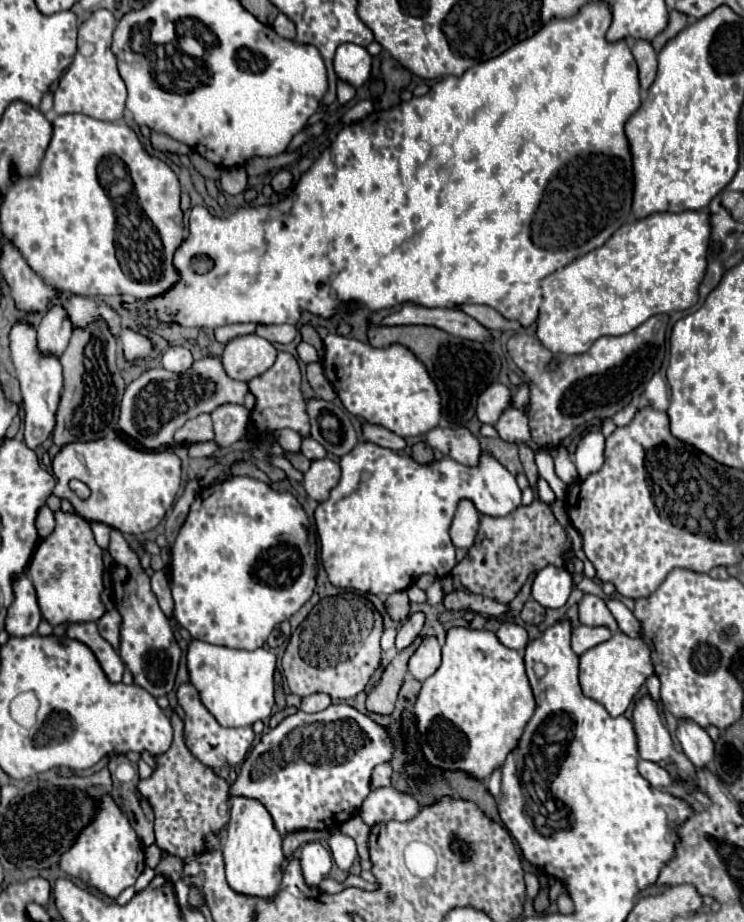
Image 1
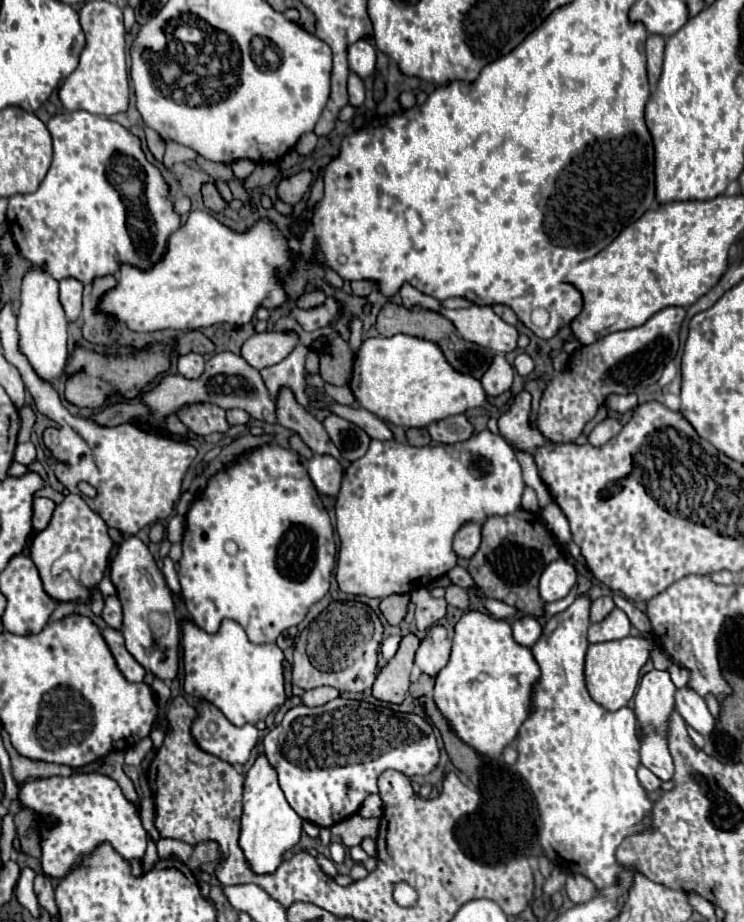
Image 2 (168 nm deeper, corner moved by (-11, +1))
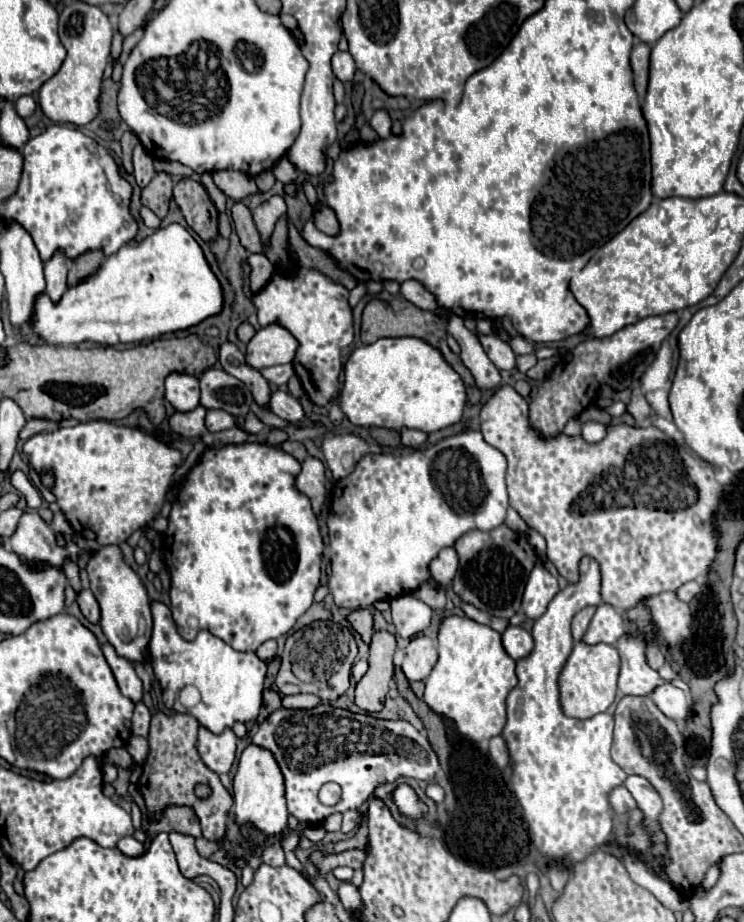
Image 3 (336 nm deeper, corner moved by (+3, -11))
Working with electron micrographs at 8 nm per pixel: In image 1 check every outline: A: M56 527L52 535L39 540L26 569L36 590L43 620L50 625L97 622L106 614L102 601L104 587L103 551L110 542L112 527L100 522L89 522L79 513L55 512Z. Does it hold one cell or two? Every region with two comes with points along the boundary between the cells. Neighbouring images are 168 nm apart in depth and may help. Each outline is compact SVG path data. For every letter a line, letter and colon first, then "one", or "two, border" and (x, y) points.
A: two, border (90, 522), (89, 528), (94, 540), (103, 550)

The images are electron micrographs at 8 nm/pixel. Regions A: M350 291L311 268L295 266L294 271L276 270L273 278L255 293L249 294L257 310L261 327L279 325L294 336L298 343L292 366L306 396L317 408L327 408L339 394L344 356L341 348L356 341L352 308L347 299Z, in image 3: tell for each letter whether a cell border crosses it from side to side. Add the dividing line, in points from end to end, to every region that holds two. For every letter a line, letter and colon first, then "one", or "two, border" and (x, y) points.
A: one

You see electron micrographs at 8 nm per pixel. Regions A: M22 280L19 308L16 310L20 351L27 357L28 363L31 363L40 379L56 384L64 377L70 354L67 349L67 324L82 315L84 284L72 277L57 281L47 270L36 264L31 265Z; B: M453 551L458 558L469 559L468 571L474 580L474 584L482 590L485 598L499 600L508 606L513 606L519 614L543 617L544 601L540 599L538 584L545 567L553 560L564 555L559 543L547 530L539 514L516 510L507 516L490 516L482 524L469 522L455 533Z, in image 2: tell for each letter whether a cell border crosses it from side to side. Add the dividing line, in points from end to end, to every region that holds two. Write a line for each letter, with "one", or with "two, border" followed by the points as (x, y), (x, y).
A: two, border (58, 281), (59, 301), (65, 317), (69, 321)
B: two, border (481, 524), (481, 539), (478, 548), (469, 559)

